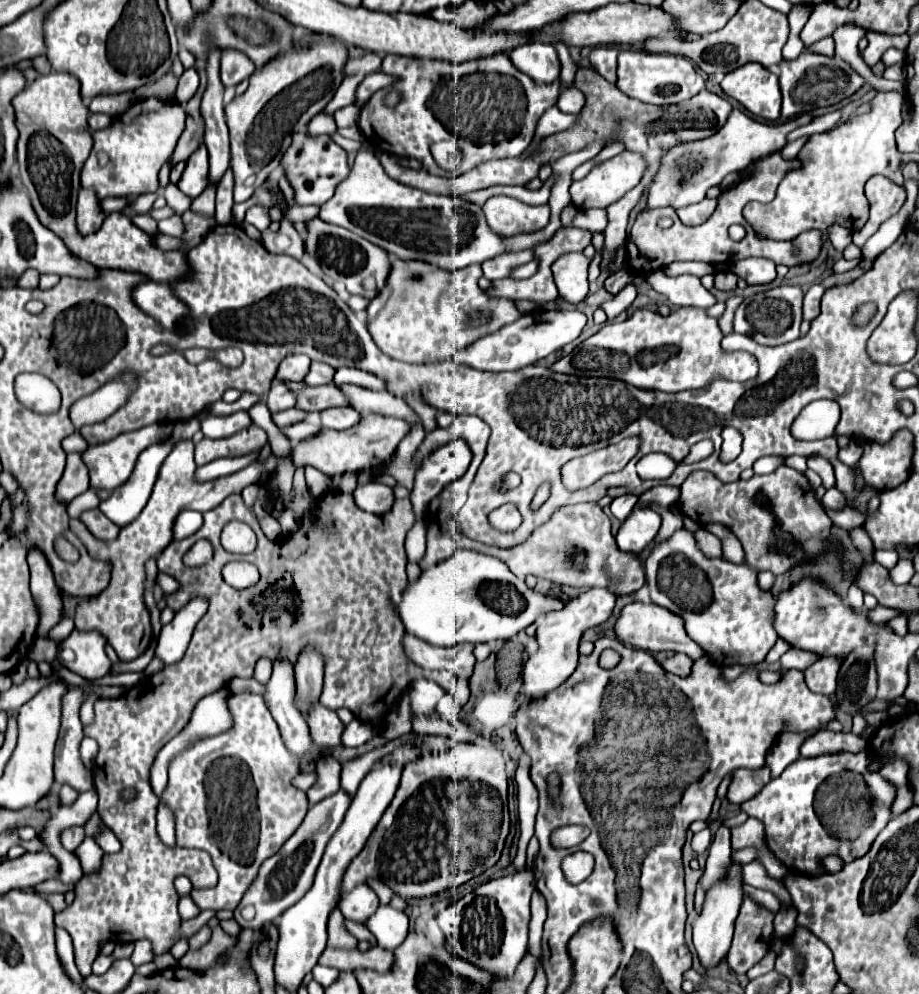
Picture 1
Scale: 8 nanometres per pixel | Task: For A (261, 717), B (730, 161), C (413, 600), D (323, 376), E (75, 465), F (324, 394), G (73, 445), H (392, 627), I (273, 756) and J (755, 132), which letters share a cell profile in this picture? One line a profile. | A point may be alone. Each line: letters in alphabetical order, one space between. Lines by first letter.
A I
B J
C
D
E
F
G
H

